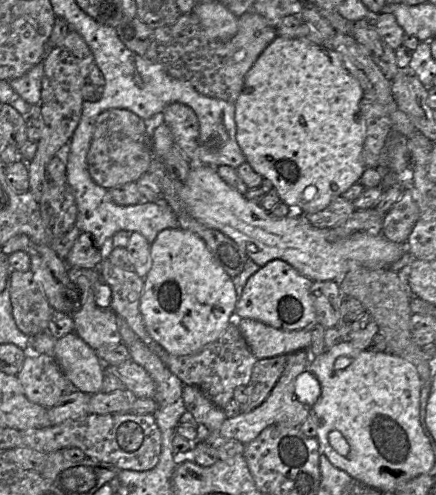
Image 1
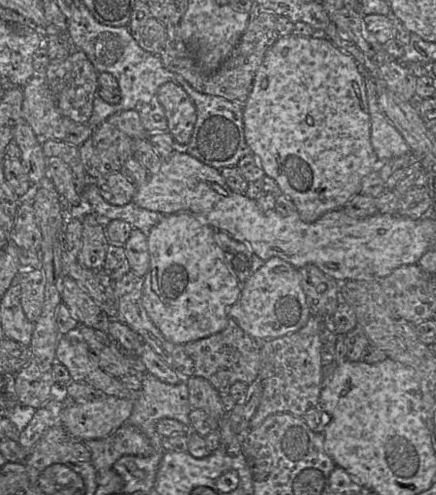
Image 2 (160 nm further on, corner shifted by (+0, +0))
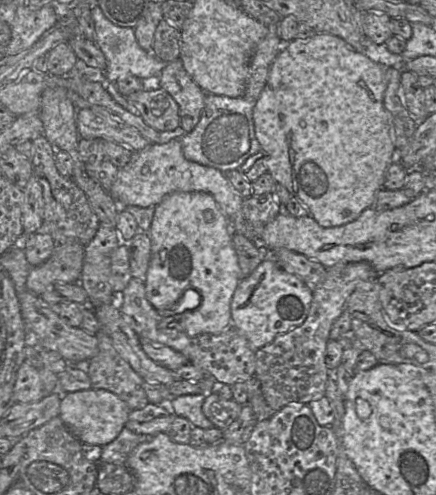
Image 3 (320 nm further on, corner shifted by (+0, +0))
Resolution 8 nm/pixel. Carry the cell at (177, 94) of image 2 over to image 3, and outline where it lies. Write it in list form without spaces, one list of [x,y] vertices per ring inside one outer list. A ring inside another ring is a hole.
[[[180,58],[165,64],[159,75],[159,86],[168,92],[179,106],[180,131],[182,133],[191,132],[198,124],[204,109],[205,92],[187,73]]]

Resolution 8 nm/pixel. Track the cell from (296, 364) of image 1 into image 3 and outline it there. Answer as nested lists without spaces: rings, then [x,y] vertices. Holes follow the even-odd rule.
[[[366,261],[338,263],[327,268],[322,282],[313,291],[313,300],[304,323],[289,332],[277,336],[273,342],[256,351],[255,377],[260,382],[265,401],[275,412],[291,403],[309,404],[325,395],[326,385],[331,372],[326,365],[326,347],[330,331],[336,319],[347,309],[347,302],[356,286],[362,282],[377,279],[378,272]]]

